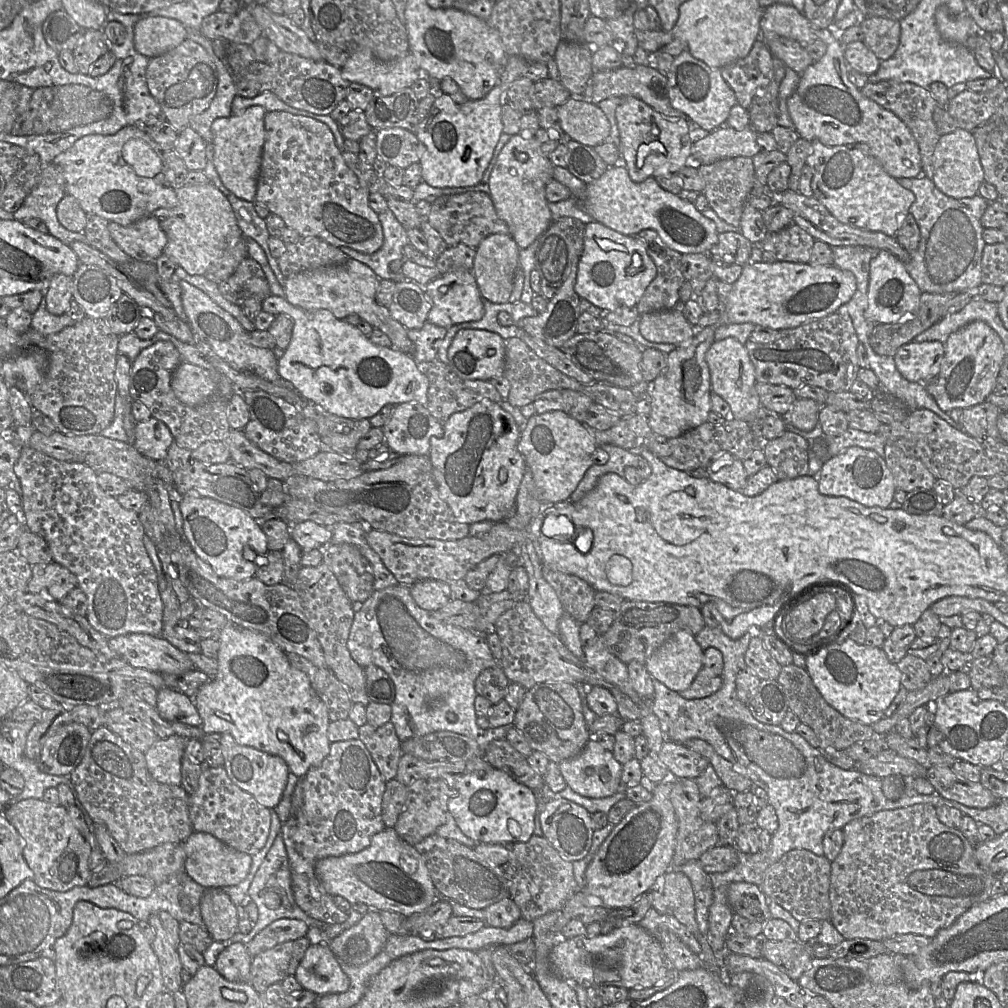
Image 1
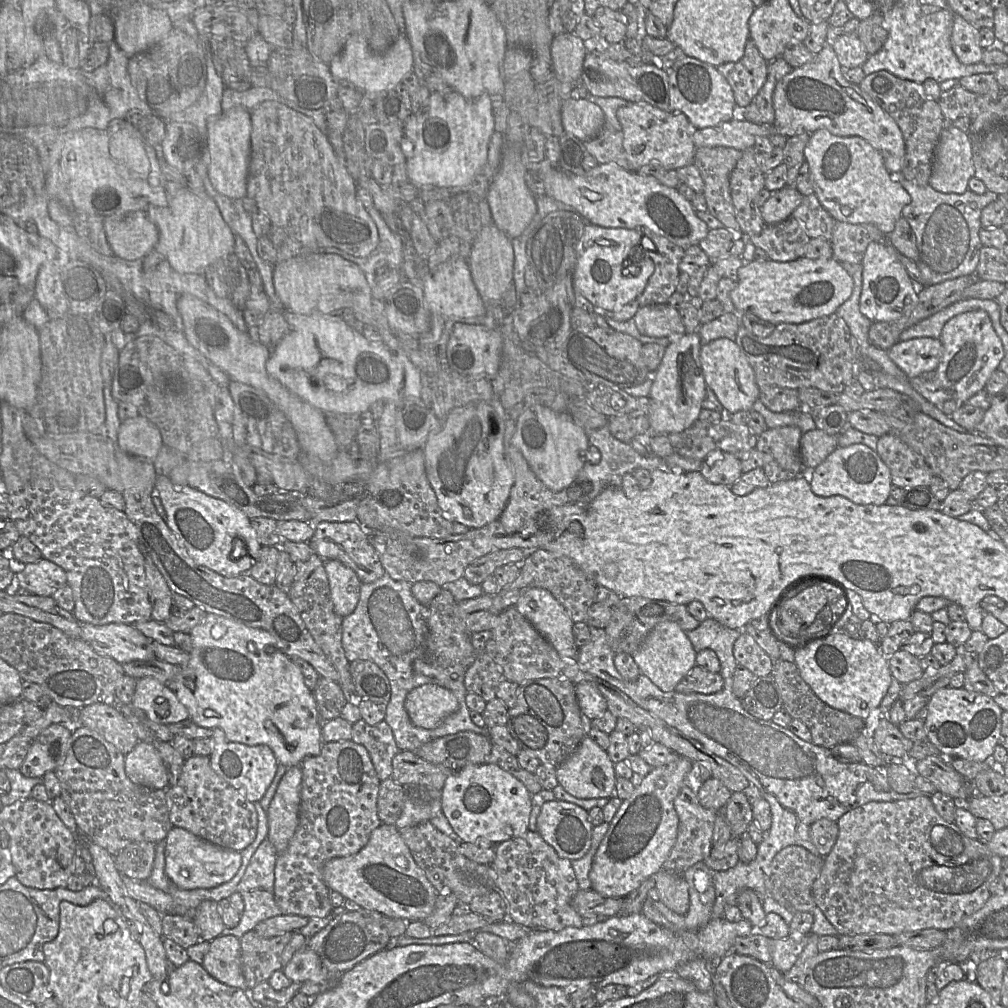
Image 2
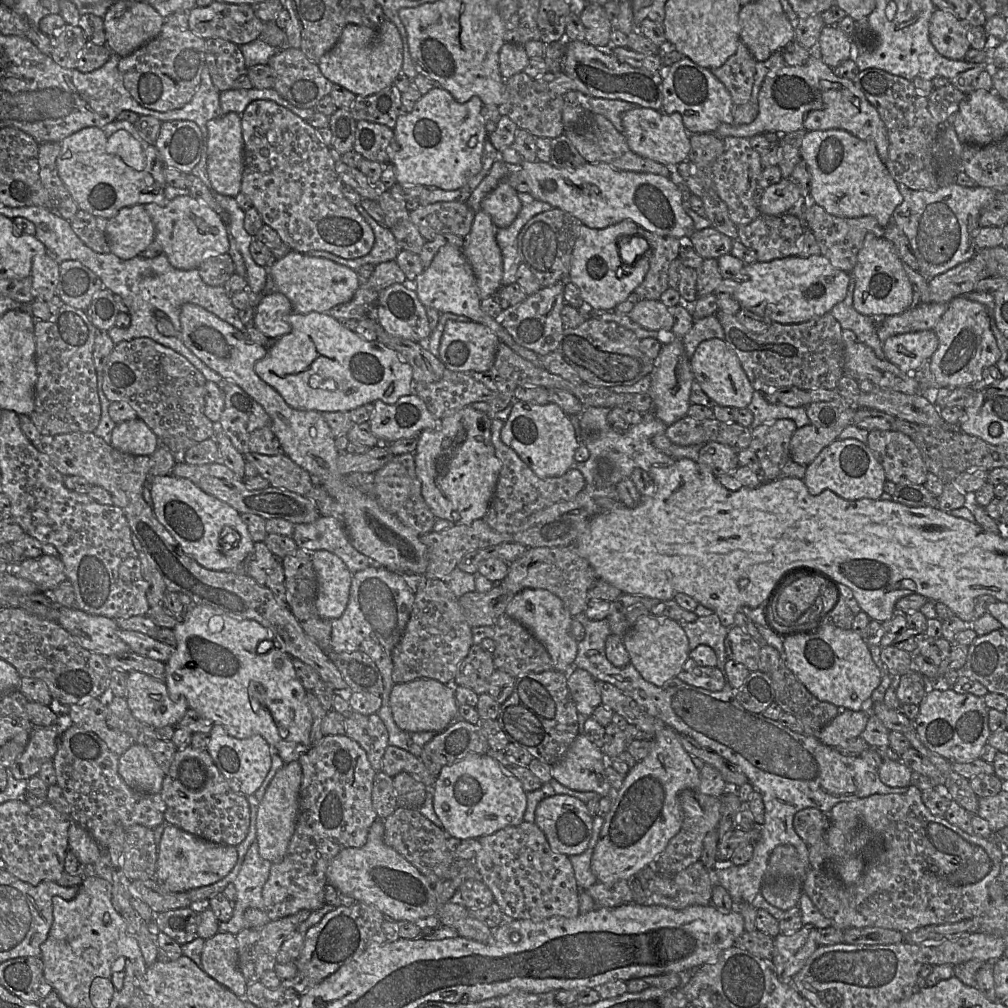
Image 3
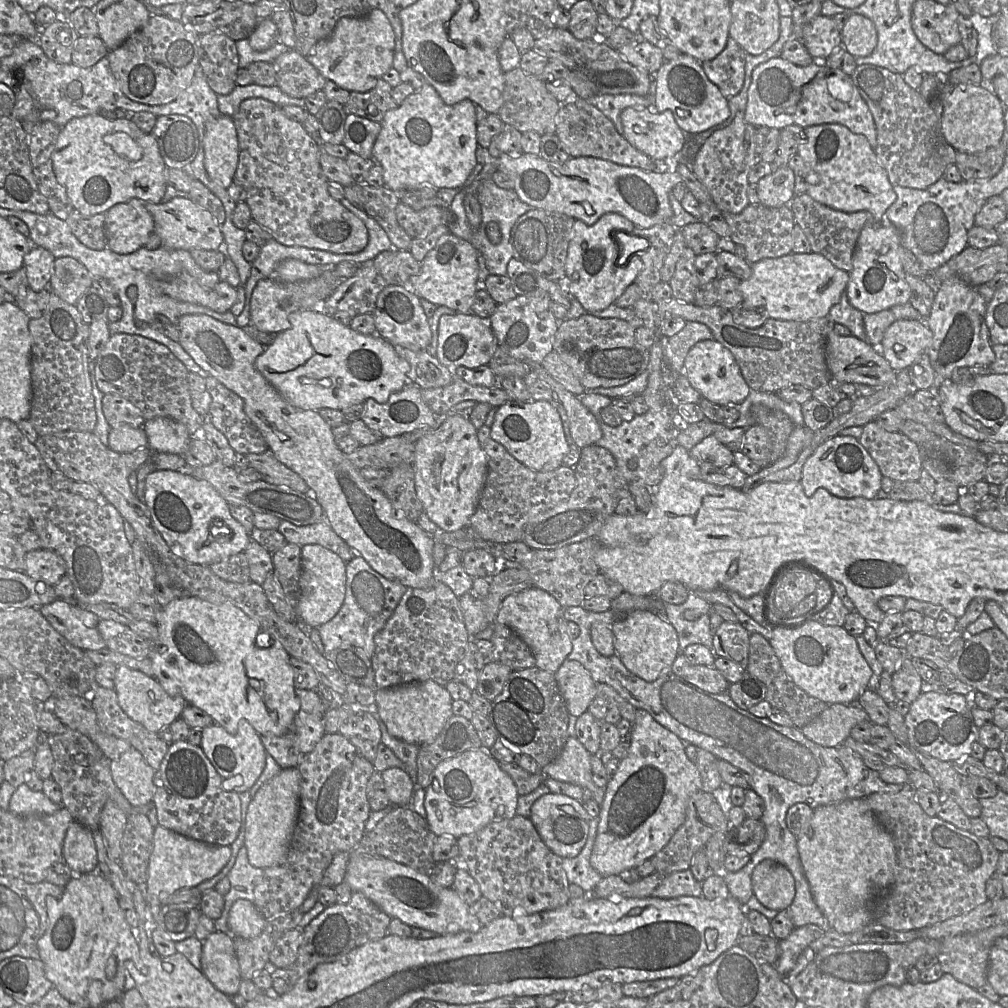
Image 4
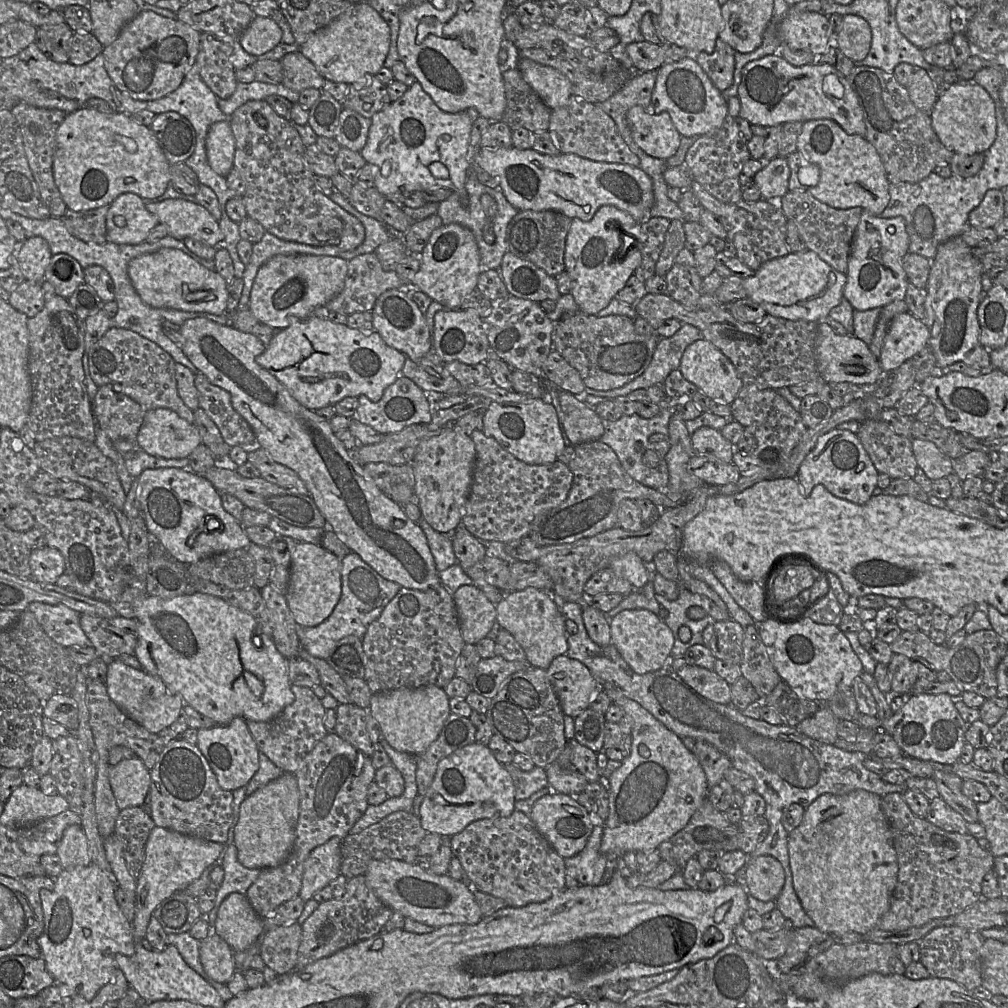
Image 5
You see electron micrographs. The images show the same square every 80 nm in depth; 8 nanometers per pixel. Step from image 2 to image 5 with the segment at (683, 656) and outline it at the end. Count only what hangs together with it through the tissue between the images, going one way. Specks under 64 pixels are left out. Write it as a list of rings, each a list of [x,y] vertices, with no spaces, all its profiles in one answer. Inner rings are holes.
[[[645,609],[623,610],[609,620],[611,644],[637,674],[654,672],[667,665],[674,646],[674,635],[663,619]]]

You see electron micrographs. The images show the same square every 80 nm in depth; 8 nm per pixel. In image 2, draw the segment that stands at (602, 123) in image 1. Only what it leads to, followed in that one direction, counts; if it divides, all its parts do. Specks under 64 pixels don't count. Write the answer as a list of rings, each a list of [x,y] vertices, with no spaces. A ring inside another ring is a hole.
[[[581,97],[563,100],[561,119],[566,134],[582,142],[597,136],[606,122],[602,109]]]

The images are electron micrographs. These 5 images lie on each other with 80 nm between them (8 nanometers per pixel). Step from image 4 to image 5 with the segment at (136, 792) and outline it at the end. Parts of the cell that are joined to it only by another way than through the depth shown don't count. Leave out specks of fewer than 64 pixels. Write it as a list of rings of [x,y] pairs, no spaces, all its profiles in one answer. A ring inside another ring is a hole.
[[[140,758],[123,759],[110,766],[108,773],[110,785],[120,810],[145,804],[151,776],[150,770]]]

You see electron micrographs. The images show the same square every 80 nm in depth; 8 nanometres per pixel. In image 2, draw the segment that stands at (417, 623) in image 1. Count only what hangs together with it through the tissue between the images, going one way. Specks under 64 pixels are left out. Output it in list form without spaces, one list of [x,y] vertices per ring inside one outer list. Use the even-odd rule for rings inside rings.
[[[388,573],[374,582],[361,584],[356,608],[342,621],[342,646],[347,660],[349,662],[370,660],[388,677],[391,697],[386,706],[384,720],[392,729],[399,750],[416,751],[433,739],[462,731],[471,731],[489,737],[488,727],[480,728],[473,723],[470,709],[466,704],[468,691],[464,678],[475,656],[463,660],[453,668],[439,668],[423,660],[430,613],[428,607],[422,605],[413,596],[411,587],[411,583],[396,581]],[[424,684],[437,684],[450,690],[459,702],[458,710],[433,729],[415,726],[405,709],[408,693]]]

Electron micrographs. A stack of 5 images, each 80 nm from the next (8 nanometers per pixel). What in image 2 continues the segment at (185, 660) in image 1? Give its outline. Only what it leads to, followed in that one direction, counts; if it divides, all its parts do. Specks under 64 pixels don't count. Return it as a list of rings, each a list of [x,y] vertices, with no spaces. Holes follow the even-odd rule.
[[[82,623],[81,639],[100,655],[110,657],[120,664],[157,659],[152,649],[152,640],[133,625]]]

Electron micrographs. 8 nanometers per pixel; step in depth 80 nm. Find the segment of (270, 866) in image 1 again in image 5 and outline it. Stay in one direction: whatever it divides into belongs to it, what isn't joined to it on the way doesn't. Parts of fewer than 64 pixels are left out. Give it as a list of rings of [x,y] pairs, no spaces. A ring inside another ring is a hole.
[[[225,844],[222,853],[221,868],[224,871],[224,879],[216,890],[216,898],[213,909],[203,918],[210,924],[211,931],[214,928],[218,908],[223,900],[231,893],[246,895],[248,888],[258,879],[261,870],[244,867],[237,859],[237,849],[235,845]]]

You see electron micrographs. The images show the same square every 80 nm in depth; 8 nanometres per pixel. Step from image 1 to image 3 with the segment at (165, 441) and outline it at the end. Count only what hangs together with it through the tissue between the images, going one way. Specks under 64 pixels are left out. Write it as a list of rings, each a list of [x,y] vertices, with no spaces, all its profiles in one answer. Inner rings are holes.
[[[136,418],[116,424],[112,431],[111,445],[126,454],[151,456],[160,442],[147,424]]]

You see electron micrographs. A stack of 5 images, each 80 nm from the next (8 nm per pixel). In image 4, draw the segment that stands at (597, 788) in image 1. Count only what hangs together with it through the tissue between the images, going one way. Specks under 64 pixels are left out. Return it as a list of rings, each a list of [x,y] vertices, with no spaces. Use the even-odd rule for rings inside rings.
[[[569,737],[560,755],[543,768],[546,777],[596,791],[592,779],[592,754],[576,737]]]

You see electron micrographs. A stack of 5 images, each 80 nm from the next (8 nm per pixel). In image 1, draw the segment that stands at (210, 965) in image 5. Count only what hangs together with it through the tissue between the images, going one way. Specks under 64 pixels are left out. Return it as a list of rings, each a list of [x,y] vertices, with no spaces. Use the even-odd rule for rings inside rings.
[[[228,943],[217,957],[214,968],[230,982],[249,982],[252,957],[243,943]]]

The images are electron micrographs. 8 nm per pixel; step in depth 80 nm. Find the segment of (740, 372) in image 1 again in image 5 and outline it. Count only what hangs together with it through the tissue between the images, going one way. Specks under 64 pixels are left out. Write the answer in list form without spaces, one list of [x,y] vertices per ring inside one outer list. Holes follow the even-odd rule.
[[[700,339],[690,344],[684,351],[679,365],[683,377],[694,384],[699,391],[716,404],[731,405],[744,383],[731,361],[714,344]]]

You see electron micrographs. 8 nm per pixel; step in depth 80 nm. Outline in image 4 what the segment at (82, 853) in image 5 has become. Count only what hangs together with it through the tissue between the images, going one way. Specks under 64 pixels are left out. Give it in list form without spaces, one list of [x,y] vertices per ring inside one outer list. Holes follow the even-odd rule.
[[[75,821],[69,826],[63,844],[63,861],[75,875],[96,872],[97,850],[90,829]]]

